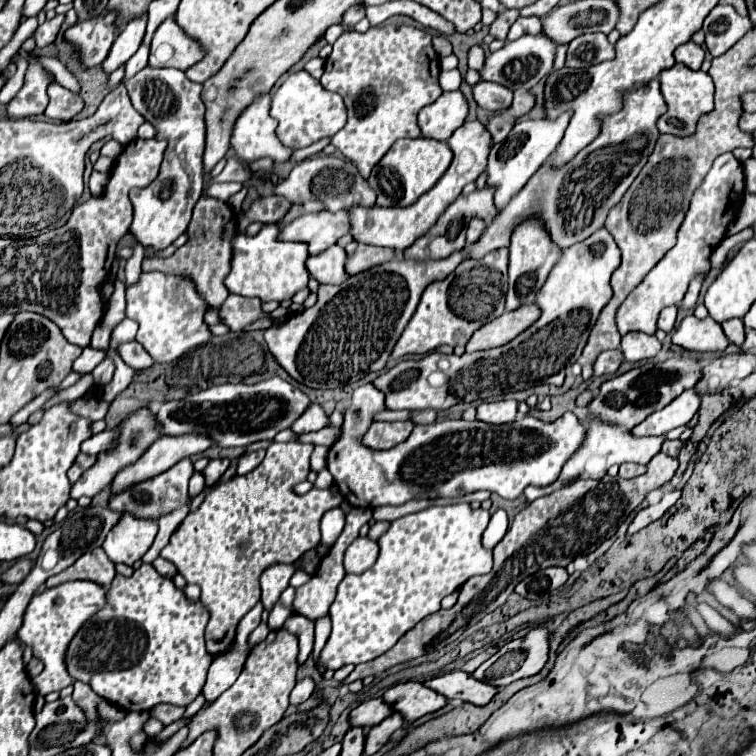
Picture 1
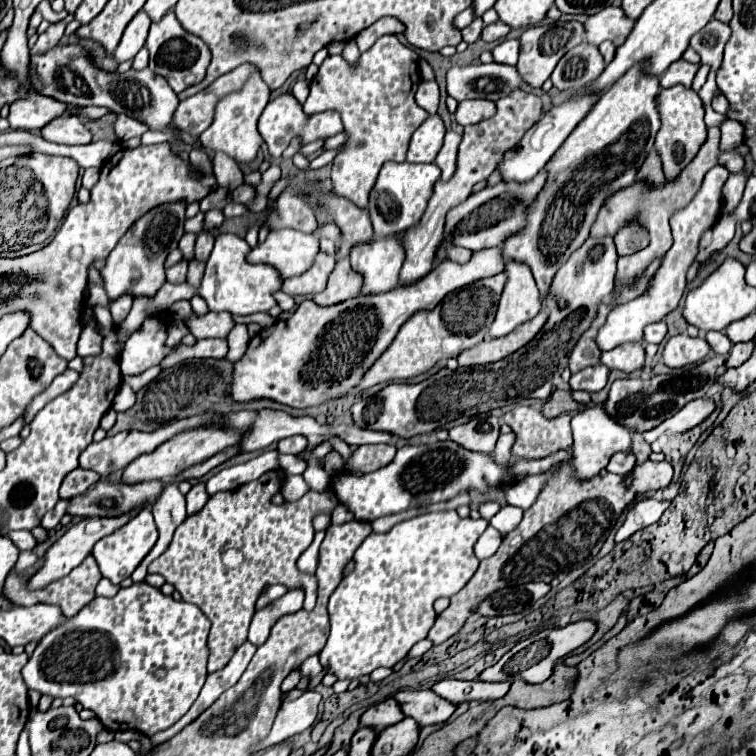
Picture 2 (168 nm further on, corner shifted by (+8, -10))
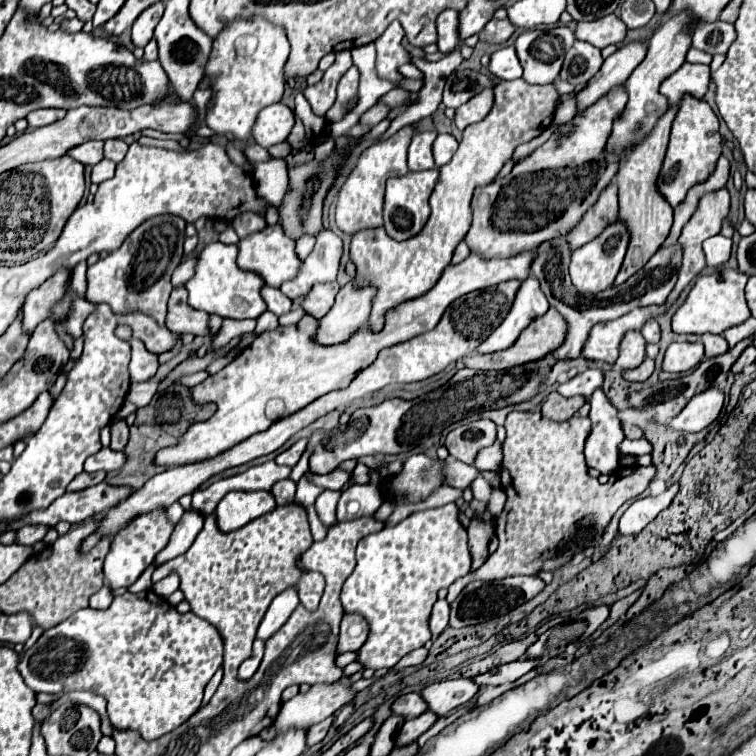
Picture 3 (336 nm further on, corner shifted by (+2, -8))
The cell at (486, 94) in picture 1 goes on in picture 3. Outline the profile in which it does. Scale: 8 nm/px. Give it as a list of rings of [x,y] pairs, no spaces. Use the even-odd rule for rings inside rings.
[[[483,90],[477,96],[473,96],[467,104],[459,106],[457,108],[457,114],[455,114],[457,128],[459,130],[465,130],[469,124],[483,120],[485,114],[489,114],[489,110],[493,108],[493,102],[495,102],[493,90]]]

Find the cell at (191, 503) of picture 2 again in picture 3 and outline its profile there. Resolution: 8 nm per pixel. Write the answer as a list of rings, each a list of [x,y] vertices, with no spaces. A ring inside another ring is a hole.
[[[193,508],[185,510],[181,522],[175,526],[175,530],[171,534],[169,544],[157,554],[155,564],[159,566],[159,564],[163,564],[163,562],[167,562],[167,560],[171,560],[171,558],[187,552],[189,546],[193,544],[195,536],[199,534],[199,530],[203,528],[203,520],[205,518],[203,518],[203,514],[199,510],[193,510]]]

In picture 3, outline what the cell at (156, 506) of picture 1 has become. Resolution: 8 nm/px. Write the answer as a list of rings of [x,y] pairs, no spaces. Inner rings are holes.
[[[101,482],[97,486],[79,492],[65,492],[47,510],[37,510],[35,514],[27,514],[25,518],[7,526],[7,530],[19,530],[23,524],[55,526],[59,520],[65,520],[69,524],[81,524],[87,518],[93,518],[117,506],[119,502],[127,500],[131,492],[133,492],[131,486],[111,486],[107,482]]]

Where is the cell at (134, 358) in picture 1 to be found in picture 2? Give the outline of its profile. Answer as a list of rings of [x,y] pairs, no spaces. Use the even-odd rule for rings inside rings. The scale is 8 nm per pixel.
[[[93,318],[81,332],[81,338],[79,338],[79,344],[77,344],[77,354],[81,358],[87,358],[87,356],[95,356],[100,354],[102,350],[102,336],[97,330],[97,321]]]

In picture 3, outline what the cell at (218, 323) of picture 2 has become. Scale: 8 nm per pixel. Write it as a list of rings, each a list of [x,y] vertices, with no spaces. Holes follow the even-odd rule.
[[[175,286],[169,296],[169,312],[167,312],[167,328],[175,334],[195,334],[209,336],[209,314],[193,310],[187,304],[185,288]]]

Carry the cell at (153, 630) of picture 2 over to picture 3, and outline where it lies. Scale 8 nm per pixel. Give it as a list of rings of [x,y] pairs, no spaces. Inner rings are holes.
[[[147,590],[147,592],[141,592],[141,594],[131,594],[131,592],[125,592],[121,596],[115,596],[113,604],[105,610],[95,610],[95,608],[83,608],[79,612],[75,612],[71,618],[67,618],[65,622],[57,624],[55,628],[49,628],[41,634],[41,638],[35,642],[33,648],[25,650],[25,656],[23,656],[23,662],[19,664],[19,672],[23,674],[23,680],[27,682],[27,686],[35,692],[47,692],[47,694],[63,694],[63,692],[73,692],[73,690],[89,690],[97,696],[103,696],[107,700],[107,714],[109,714],[109,720],[111,724],[117,728],[117,730],[137,730],[145,740],[157,740],[161,738],[163,734],[175,730],[177,726],[181,726],[185,720],[189,720],[189,716],[193,716],[199,706],[201,706],[201,700],[203,700],[203,690],[207,686],[207,682],[211,680],[211,676],[217,672],[217,668],[221,666],[223,662],[223,642],[221,642],[221,636],[217,632],[217,628],[195,616],[193,612],[187,612],[187,614],[181,614],[177,612],[175,606],[171,606],[165,598],[157,596],[153,590]]]

